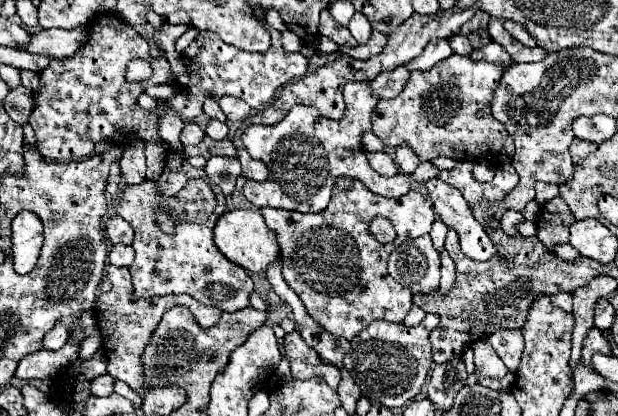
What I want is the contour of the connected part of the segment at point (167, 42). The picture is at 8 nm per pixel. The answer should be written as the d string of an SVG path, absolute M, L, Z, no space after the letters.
M163 21L163 25L157 27L157 29L155 29L155 35L153 35L155 45L157 45L157 47L161 49L161 53L167 57L167 61L171 63L171 69L173 69L175 77L177 77L181 83L187 83L187 73L185 73L185 65L183 65L179 53L175 51L175 41L191 27L191 24L167 25L167 23Z

